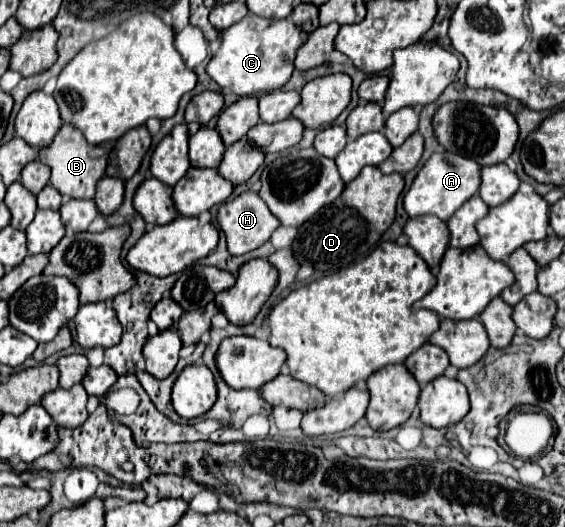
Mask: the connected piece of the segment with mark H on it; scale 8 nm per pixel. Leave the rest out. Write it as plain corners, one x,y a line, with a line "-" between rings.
243,192
235,200
221,204
217,222
227,236
227,248
233,256
263,246
279,226
279,220
253,192

